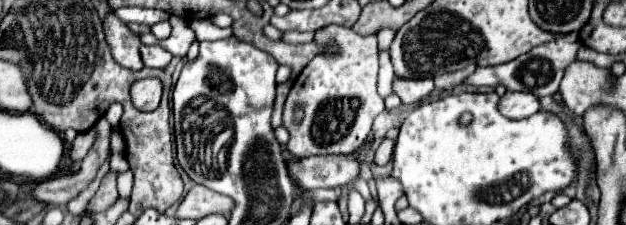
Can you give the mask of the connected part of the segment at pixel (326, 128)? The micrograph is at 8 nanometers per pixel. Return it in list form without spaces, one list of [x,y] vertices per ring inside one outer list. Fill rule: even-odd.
[[[328,25],[316,31],[316,41],[338,41],[338,55],[316,55],[294,81],[292,91],[284,103],[282,127],[290,133],[286,151],[296,157],[310,155],[348,155],[352,153],[372,129],[376,115],[384,111],[384,99],[376,91],[378,81],[378,45],[376,35],[362,37],[348,27]],[[296,105],[304,105],[306,117],[302,123],[292,121]]]

